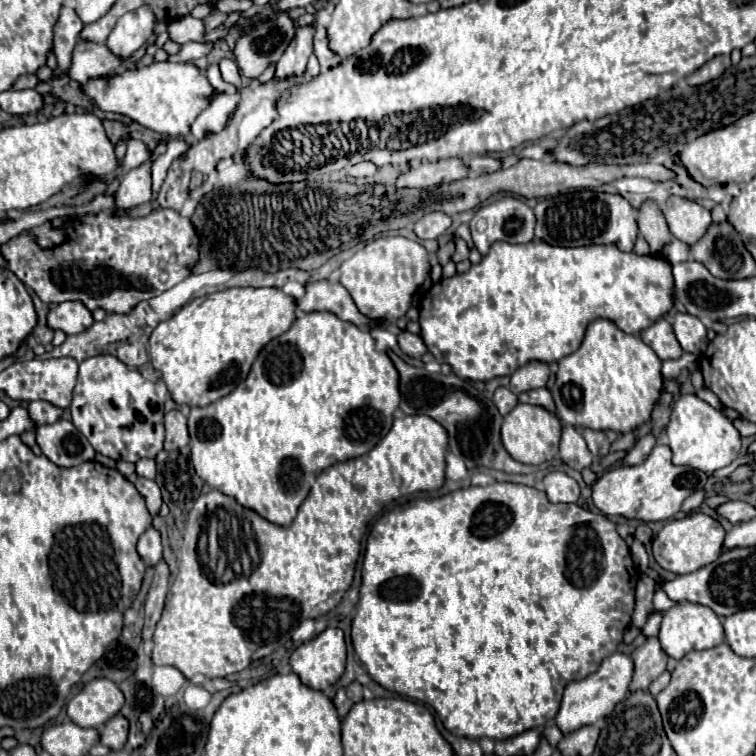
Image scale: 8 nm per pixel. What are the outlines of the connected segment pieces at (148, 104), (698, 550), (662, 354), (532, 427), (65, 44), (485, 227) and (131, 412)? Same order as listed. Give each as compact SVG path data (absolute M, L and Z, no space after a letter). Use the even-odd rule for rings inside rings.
M152 63L142 69L128 69L114 79L90 79L84 87L86 95L98 103L102 111L122 113L140 125L170 137L190 135L194 119L216 99L206 73L194 63Z
M690 513L684 519L668 521L660 529L660 533L656 535L656 539L652 543L652 553L654 553L656 563L662 569L672 571L676 575L684 575L684 573L692 573L692 571L716 561L716 557L722 553L724 535L726 535L726 531L716 519L712 519L704 513Z
M658 319L654 325L644 329L640 333L642 341L656 351L656 355L666 361L666 359L678 359L682 355L680 343L676 341L676 335L672 333L672 325L666 319Z
M518 403L506 417L502 425L502 443L506 451L520 463L528 465L540 465L544 461L550 461L558 455L558 443L560 443L562 423L558 421L556 413L548 413L548 409L540 409L538 405L524 405Z
M72 7L60 9L60 17L54 25L54 41L52 41L52 49L54 49L56 61L58 61L58 67L56 67L58 73L68 71L70 59L72 59L72 49L78 43L82 27L84 27L84 23L78 19L78 15Z
M514 197L498 199L480 207L470 219L470 233L480 255L486 255L494 241L528 243L534 239L536 217L532 209Z
M94 355L80 363L78 381L72 391L70 413L72 413L72 423L76 425L76 429L84 433L94 451L102 455L106 451L108 457L112 459L136 463L144 457L156 457L164 447L164 401L160 401L156 385L150 379L146 379L140 371L128 369L118 357Z

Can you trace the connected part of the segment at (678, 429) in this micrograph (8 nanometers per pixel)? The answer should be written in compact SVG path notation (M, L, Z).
M682 395L674 403L666 433L668 445L674 453L674 465L688 465L704 473L714 473L716 469L730 465L740 453L740 433L732 421L696 395Z

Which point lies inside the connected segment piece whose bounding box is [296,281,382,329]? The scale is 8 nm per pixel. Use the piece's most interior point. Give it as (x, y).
(321, 296)

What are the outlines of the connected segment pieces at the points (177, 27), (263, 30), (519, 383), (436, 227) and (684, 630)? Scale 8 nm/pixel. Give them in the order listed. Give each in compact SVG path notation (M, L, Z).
M190 15L180 17L168 23L168 35L170 35L170 41L178 45L184 45L188 41L200 41L204 35L204 23L200 19L192 19Z
M278 9L274 15L258 19L250 27L246 27L244 33L240 35L240 39L234 45L234 57L236 57L236 63L242 71L242 75L248 77L248 79L260 77L268 65L272 65L280 59L280 55L284 53L284 49L288 47L288 43L292 41L294 35L296 35L294 19L282 9Z
M530 361L528 365L524 365L524 367L516 369L516 373L512 373L508 389L510 389L512 393L520 395L522 391L546 387L548 375L550 375L548 363L542 363L542 361Z
M428 213L414 225L418 239L438 239L452 225L452 219L446 213Z
M682 601L682 603L676 603L674 607L670 607L664 613L658 637L660 637L662 649L664 649L664 653L668 657L682 659L688 651L712 649L712 647L724 643L724 629L722 629L720 617L710 607L704 607L704 605L698 605L698 603L690 603L690 601Z

